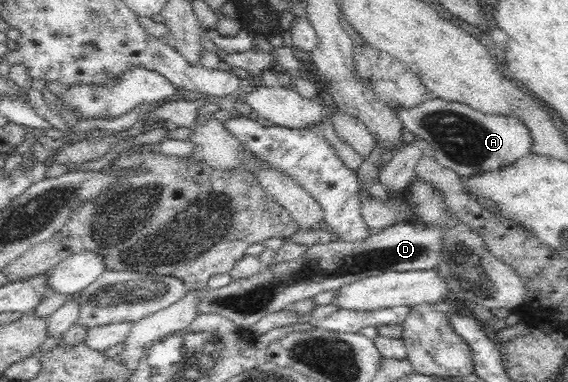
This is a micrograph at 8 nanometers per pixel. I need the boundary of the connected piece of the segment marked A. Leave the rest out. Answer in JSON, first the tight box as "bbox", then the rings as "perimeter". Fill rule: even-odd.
{"bbox":[393,97,530,175],"perimeter":[[[438,97],[428,99],[415,107],[393,106],[402,127],[423,139],[428,152],[436,162],[460,175],[475,175],[485,171],[499,171],[513,165],[530,151],[529,130],[519,118],[507,115],[487,115],[471,109],[464,103],[445,101]]]}

